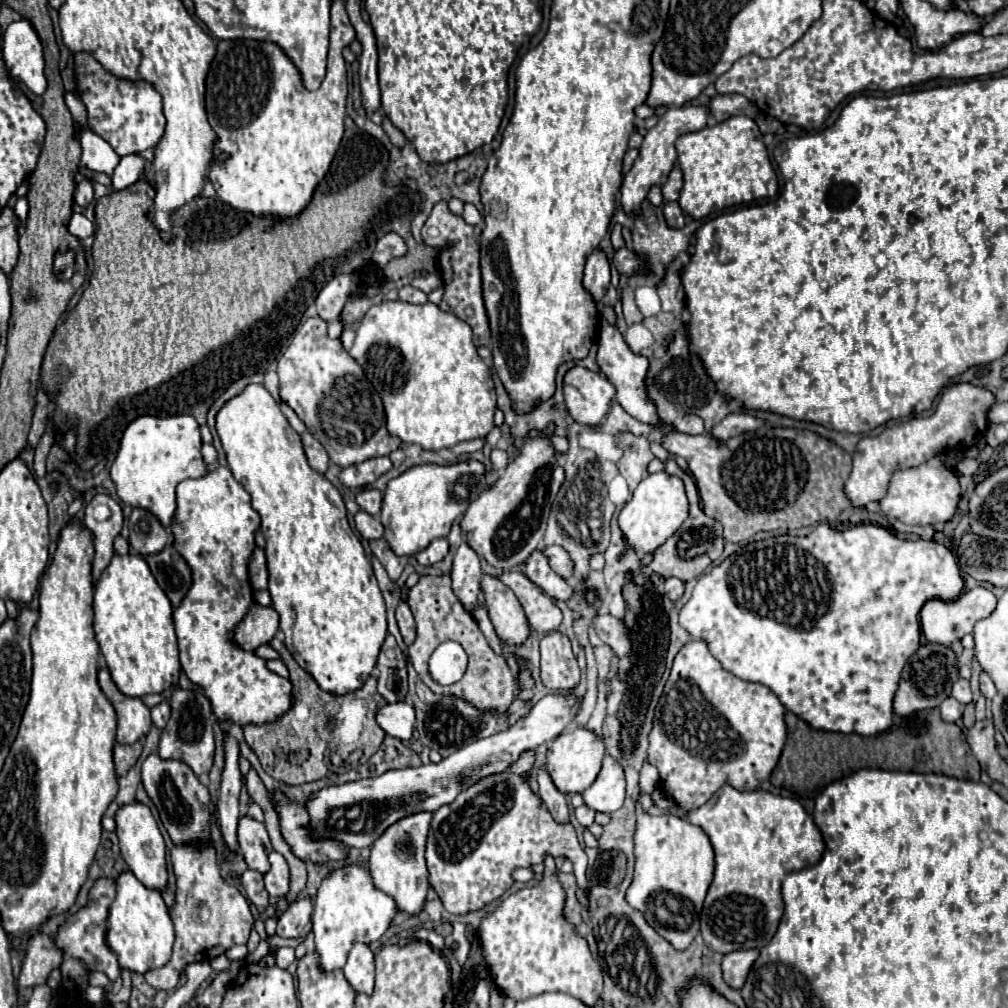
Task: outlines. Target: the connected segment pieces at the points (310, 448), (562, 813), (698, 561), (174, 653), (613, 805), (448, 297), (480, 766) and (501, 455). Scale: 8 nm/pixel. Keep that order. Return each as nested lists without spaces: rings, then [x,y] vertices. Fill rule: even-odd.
[[[310,432],[302,434],[302,444],[304,444],[304,452],[306,452],[310,468],[314,468],[316,472],[324,474],[326,468],[328,468],[328,454],[326,454],[324,446]]]
[[[540,768],[540,772],[538,772],[538,788],[540,788],[542,802],[546,804],[552,818],[556,818],[556,822],[568,822],[566,796],[552,784],[552,780],[544,768]]]
[[[668,458],[664,460],[664,470],[674,474],[674,476],[680,476],[686,484],[686,494],[688,494],[688,500],[690,500],[690,516],[684,520],[684,524],[654,552],[654,560],[652,564],[648,566],[650,572],[658,572],[662,574],[664,578],[670,578],[670,576],[676,576],[680,578],[682,582],[688,582],[692,578],[698,578],[714,560],[718,560],[722,556],[722,550],[724,550],[724,538],[722,538],[722,526],[714,520],[714,518],[708,518],[702,508],[700,508],[700,498],[698,498],[698,490],[696,490],[696,484],[692,480],[690,474],[686,474],[684,470],[678,468],[678,464],[674,462],[674,458]]]
[[[114,554],[94,588],[94,638],[114,684],[126,696],[160,694],[178,684],[180,658],[172,620],[172,604],[138,554]]]
[[[606,754],[596,782],[582,796],[584,796],[586,806],[590,806],[592,810],[610,814],[622,806],[624,788],[626,788],[624,768],[620,766],[618,760]]]
[[[440,200],[438,204],[434,204],[432,214],[428,216],[428,220],[422,228],[422,240],[424,240],[424,244],[438,250],[438,262],[440,264],[452,264],[448,270],[442,270],[444,298],[440,302],[440,308],[444,312],[456,314],[460,320],[464,320],[472,326],[476,346],[488,346],[490,344],[490,326],[488,326],[488,316],[486,316],[484,298],[482,298],[478,238],[480,238],[480,226],[470,226],[464,222],[462,216],[452,214],[448,210],[446,200]],[[466,308],[472,308],[472,316],[466,316]]]
[[[548,694],[532,706],[526,718],[518,720],[506,732],[464,746],[438,764],[430,762],[418,768],[388,770],[376,778],[348,782],[342,786],[328,786],[312,794],[306,802],[310,812],[312,836],[334,838],[350,848],[368,848],[394,822],[418,812],[436,812],[440,806],[454,802],[454,798],[462,790],[476,784],[480,778],[508,770],[524,750],[552,742],[568,724],[572,724],[576,712],[572,710],[574,706],[576,700],[570,696]]]
[[[500,448],[492,450],[492,456],[490,456],[490,462],[492,462],[492,474],[498,474],[500,470],[506,468],[506,462],[508,462],[508,454]]]

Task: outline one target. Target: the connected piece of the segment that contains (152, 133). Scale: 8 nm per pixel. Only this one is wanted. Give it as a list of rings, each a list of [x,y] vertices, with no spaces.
[[[88,52],[74,54],[78,72],[78,92],[88,110],[88,126],[102,136],[118,156],[154,148],[164,134],[166,118],[162,114],[162,96],[148,82],[120,80],[108,74]]]

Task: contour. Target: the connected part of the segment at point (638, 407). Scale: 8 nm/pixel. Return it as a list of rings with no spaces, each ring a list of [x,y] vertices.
[[[602,320],[600,326],[600,348],[598,348],[598,366],[602,370],[602,374],[614,384],[616,388],[616,400],[620,402],[620,406],[634,416],[636,420],[650,424],[650,426],[658,426],[660,418],[656,414],[656,406],[648,400],[648,388],[646,388],[646,376],[648,376],[648,360],[644,356],[634,354],[628,344],[624,342],[622,334],[618,332],[616,326],[610,326],[606,320]]]

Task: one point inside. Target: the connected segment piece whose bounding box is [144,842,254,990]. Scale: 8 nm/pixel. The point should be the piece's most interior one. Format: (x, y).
(210, 915)

